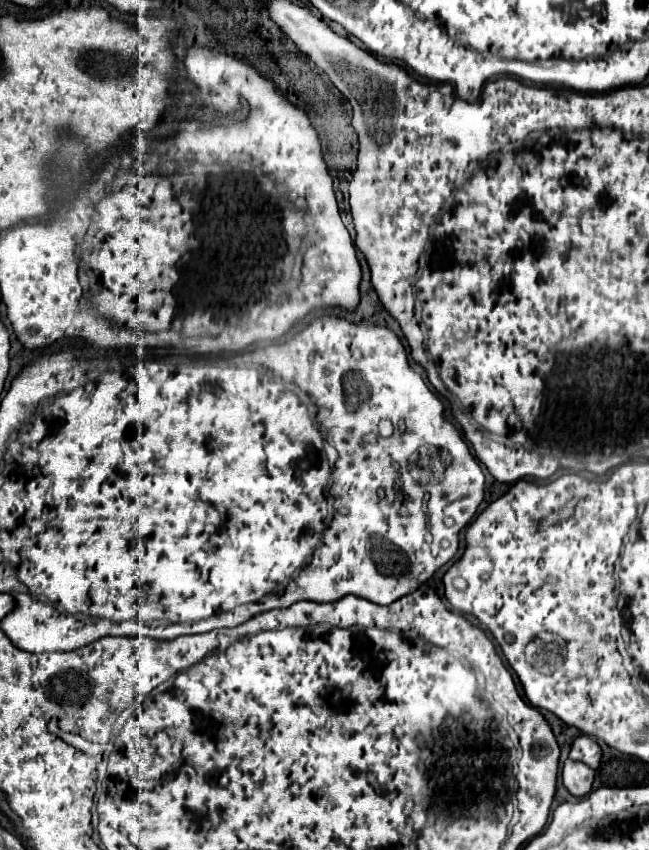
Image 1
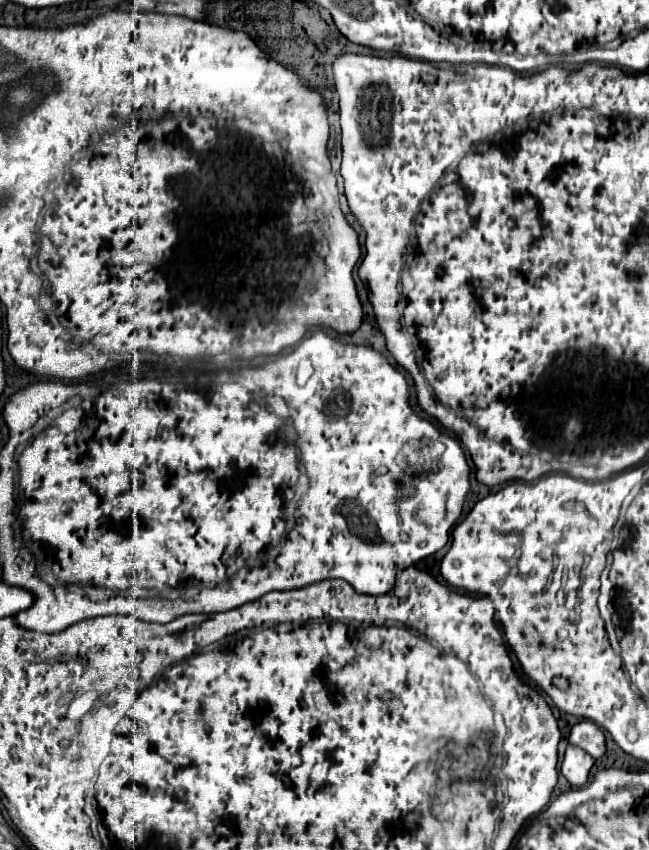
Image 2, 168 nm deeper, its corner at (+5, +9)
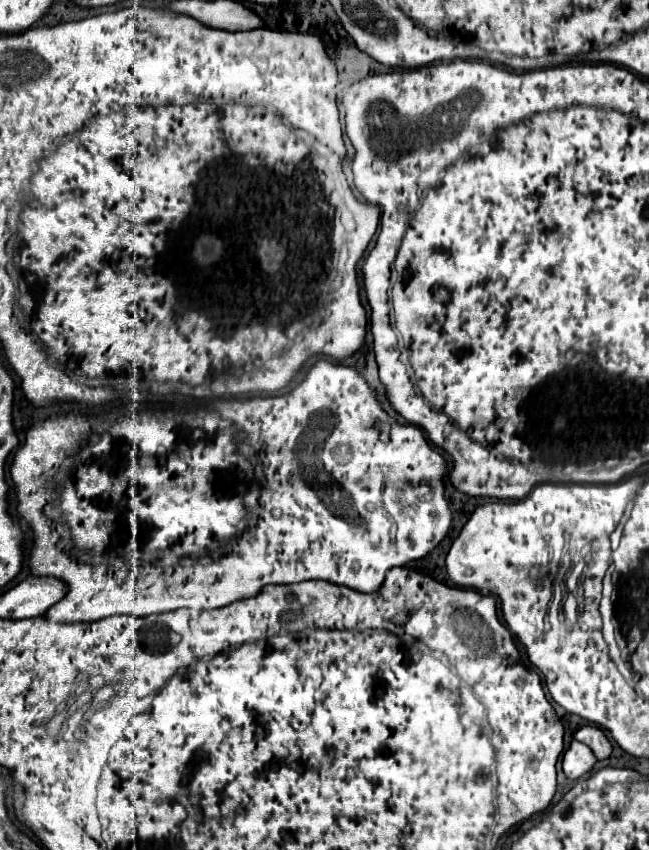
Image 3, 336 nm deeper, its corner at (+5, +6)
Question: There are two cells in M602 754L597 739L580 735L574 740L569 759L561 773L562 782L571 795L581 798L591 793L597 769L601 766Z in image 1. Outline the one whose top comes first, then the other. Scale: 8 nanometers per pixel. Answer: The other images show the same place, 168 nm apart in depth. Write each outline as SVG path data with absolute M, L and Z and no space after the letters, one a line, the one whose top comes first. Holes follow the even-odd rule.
M580 735L572 743L569 759L580 761L597 771L601 766L602 754L603 751L600 749L597 739L588 735Z
M567 759L563 767L562 782L571 795L581 798L591 793L597 771L587 764L571 759Z

